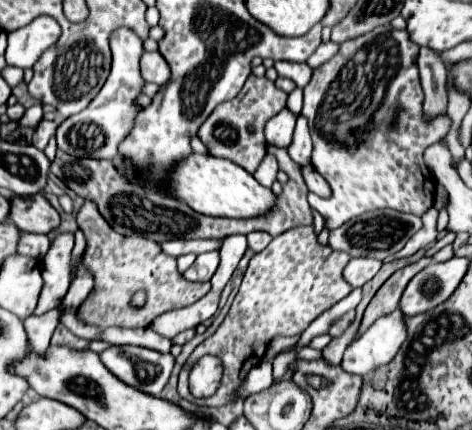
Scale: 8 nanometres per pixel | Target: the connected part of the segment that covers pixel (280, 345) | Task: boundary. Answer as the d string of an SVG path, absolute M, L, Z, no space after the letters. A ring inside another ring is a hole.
M279 336L279 338L273 338L273 342L271 342L269 348L267 348L265 358L271 360L279 350L283 350L283 348L287 348L287 346L291 346L291 344L295 344L297 340L299 340L299 336Z

